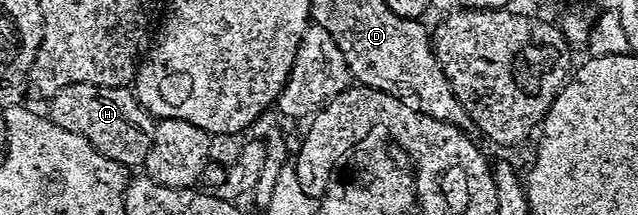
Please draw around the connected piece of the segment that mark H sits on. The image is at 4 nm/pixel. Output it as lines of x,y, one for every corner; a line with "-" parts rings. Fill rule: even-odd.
85,83
85,96
73,100
77,108
67,108
67,116
73,118
73,132
83,136
93,145
94,151
112,161
120,162
126,168
140,167
153,145
155,119
146,112
132,89
126,87
91,88
-
75,120
79,122
75,126

